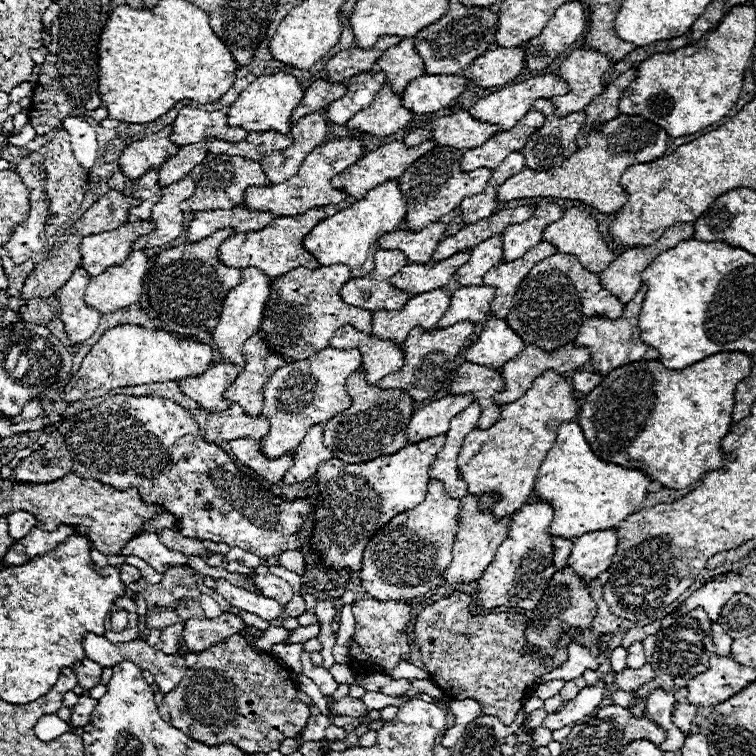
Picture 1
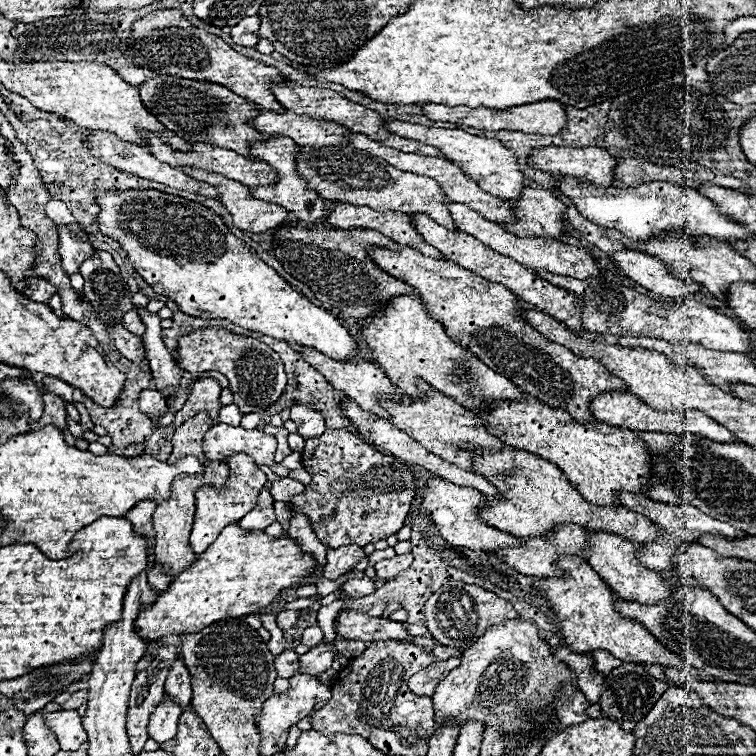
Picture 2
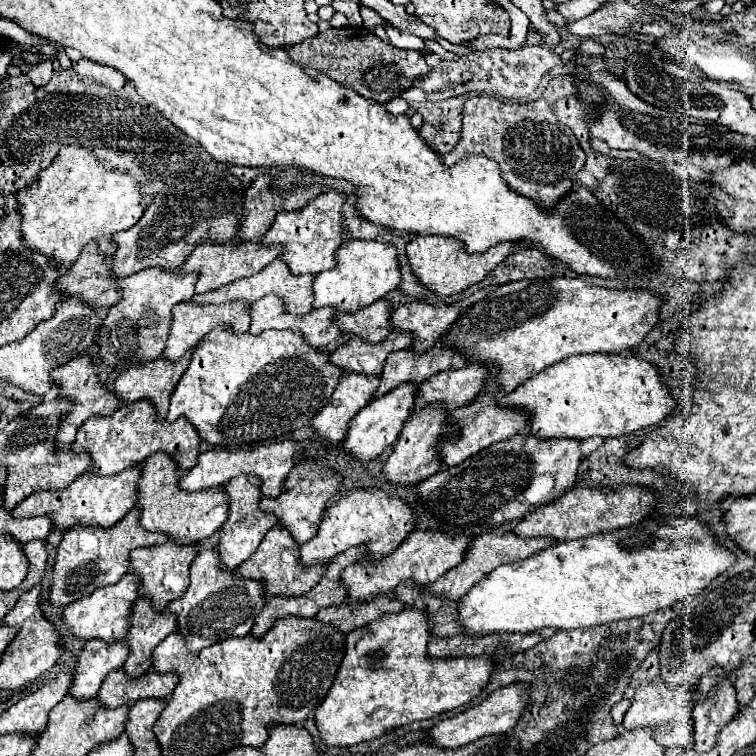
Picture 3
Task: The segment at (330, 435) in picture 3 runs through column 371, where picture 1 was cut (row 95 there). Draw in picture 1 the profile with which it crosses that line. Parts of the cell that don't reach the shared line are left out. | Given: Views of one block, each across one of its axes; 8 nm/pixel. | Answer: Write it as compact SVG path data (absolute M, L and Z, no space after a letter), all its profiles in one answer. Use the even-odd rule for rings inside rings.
M384 84L374 102L368 108L356 112L356 116L346 122L346 128L372 136L390 136L404 128L412 116L414 114L402 106L400 94L394 94L392 88Z

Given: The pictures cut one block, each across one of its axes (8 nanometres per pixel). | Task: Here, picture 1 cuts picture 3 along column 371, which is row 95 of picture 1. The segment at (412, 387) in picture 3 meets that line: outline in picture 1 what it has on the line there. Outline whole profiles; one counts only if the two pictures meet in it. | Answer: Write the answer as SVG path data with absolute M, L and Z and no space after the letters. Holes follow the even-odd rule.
M426 74L406 86L402 94L402 104L414 114L436 112L446 108L452 100L460 98L460 94L466 92L470 84L472 82L460 74Z

